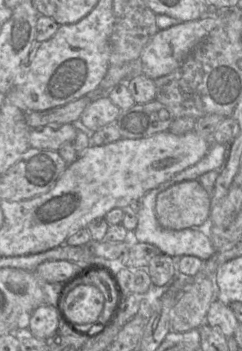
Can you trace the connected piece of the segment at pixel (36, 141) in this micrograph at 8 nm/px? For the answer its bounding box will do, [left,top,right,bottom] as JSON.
[29,123,77,151]

